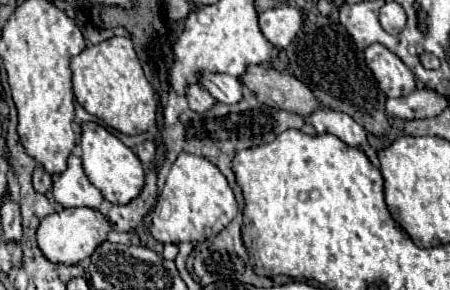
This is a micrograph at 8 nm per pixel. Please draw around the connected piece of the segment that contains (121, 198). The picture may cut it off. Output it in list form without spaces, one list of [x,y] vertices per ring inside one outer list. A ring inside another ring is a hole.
[[[86,122],[82,124],[82,162],[84,162],[84,172],[88,180],[104,194],[104,198],[112,204],[128,204],[140,190],[144,188],[144,168],[138,156],[124,146],[114,134],[110,134],[104,126],[96,122]]]

